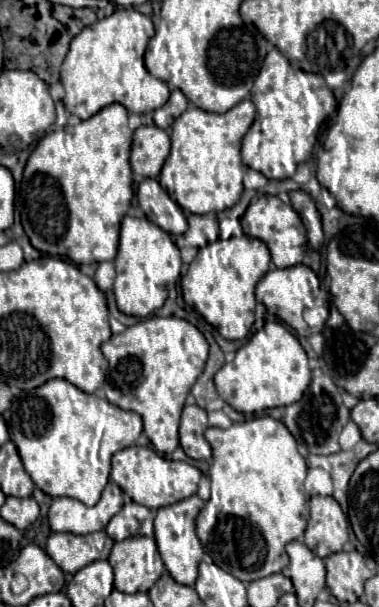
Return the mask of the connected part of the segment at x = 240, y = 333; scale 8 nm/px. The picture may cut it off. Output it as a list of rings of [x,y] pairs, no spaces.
[[[232,237],[228,241],[208,243],[198,251],[190,263],[188,273],[182,277],[182,295],[184,301],[198,311],[224,339],[236,341],[244,339],[254,325],[254,289],[256,283],[266,275],[270,267],[270,251],[260,239],[252,237]]]

